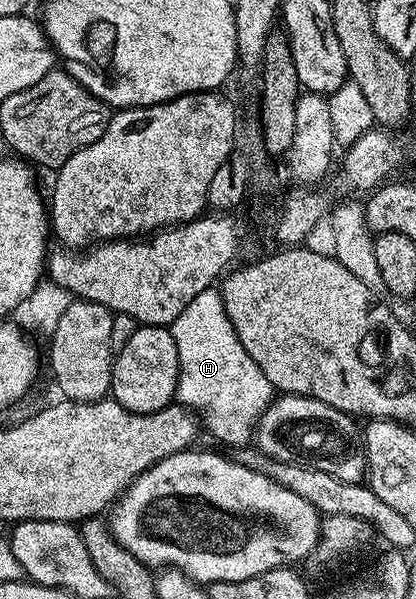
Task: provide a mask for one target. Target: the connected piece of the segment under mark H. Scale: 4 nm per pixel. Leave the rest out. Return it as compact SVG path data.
M211 287L200 291L184 311L169 326L170 334L174 336L178 352L178 392L177 404L185 405L187 409L200 415L201 424L218 441L233 447L246 447L251 444L254 429L262 413L270 406L276 390L268 383L264 371L252 363L252 355L244 351L244 343L236 335L228 315L224 311L224 299L217 288Z

